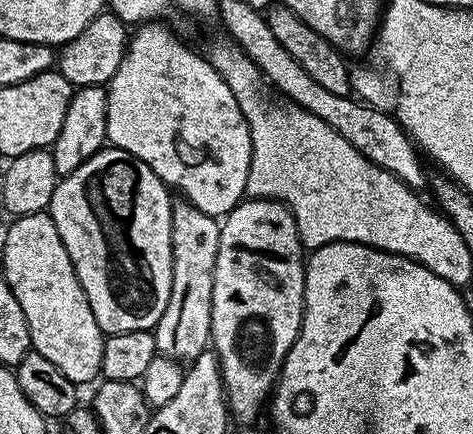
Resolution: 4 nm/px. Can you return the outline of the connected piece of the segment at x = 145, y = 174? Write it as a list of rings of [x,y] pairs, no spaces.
[[[104,146],[97,154],[93,154],[73,174],[62,177],[53,190],[53,198],[49,215],[57,226],[57,234],[61,234],[61,242],[65,242],[65,250],[69,250],[69,258],[75,267],[77,278],[85,290],[85,298],[89,298],[89,306],[93,310],[93,318],[97,318],[97,326],[105,334],[117,332],[149,332],[154,329],[156,322],[165,314],[165,306],[169,302],[169,290],[173,282],[173,254],[171,253],[171,205],[172,193],[169,191],[162,178],[153,174],[145,162],[138,160],[133,154],[114,146]]]

